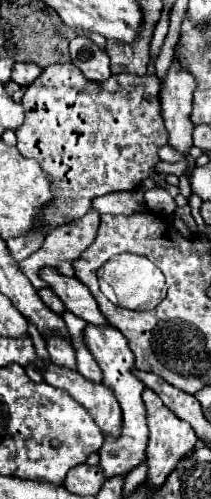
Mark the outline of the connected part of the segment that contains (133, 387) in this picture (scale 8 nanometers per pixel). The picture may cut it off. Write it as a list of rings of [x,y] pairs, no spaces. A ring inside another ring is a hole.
[[[87,325],[85,329],[85,343],[89,345],[89,351],[93,353],[93,357],[97,359],[101,371],[103,371],[103,385],[109,385],[115,393],[115,399],[121,405],[121,413],[123,413],[123,423],[121,423],[121,433],[119,437],[111,435],[104,436],[104,442],[99,449],[99,467],[103,469],[105,479],[111,477],[119,477],[119,475],[127,475],[129,471],[133,471],[137,465],[141,465],[145,461],[145,447],[147,447],[147,411],[141,399],[141,393],[145,389],[145,383],[141,379],[137,379],[133,375],[135,369],[135,357],[125,341],[125,337],[121,335],[121,331],[113,329],[111,325],[97,329],[93,325]]]

